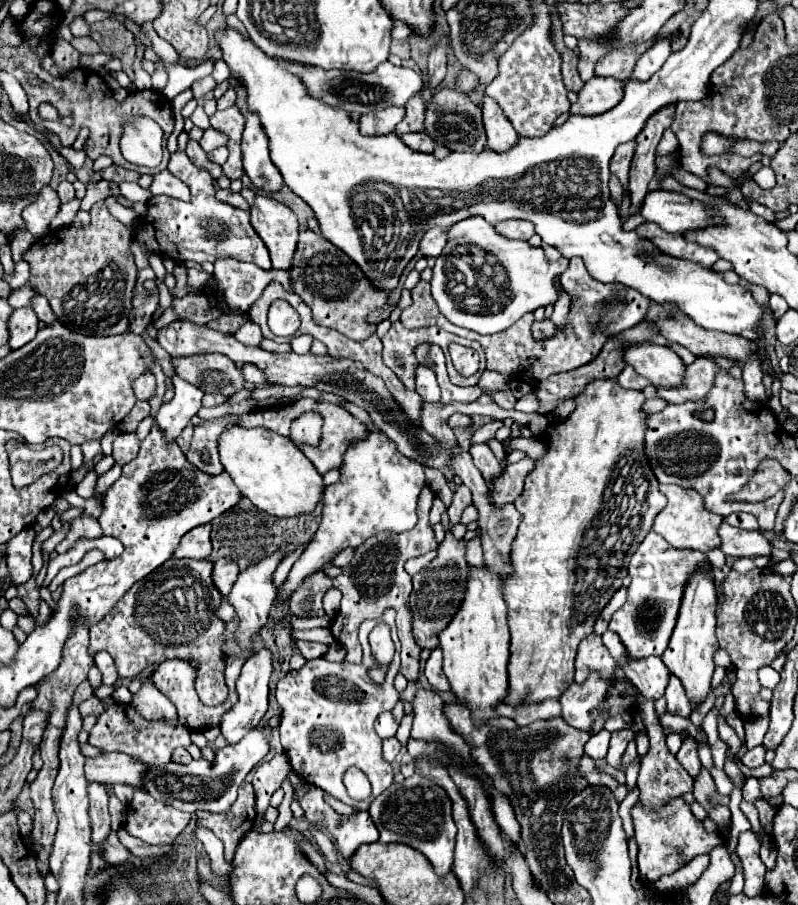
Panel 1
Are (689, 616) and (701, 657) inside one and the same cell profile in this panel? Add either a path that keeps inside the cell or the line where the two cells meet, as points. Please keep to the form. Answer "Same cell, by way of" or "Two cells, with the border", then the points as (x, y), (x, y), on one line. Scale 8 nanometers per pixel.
Same cell, by way of (699, 637)

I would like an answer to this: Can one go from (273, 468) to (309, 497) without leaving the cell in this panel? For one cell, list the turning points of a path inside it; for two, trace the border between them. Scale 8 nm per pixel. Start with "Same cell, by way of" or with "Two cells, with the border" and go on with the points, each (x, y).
Same cell, by way of (287, 481)

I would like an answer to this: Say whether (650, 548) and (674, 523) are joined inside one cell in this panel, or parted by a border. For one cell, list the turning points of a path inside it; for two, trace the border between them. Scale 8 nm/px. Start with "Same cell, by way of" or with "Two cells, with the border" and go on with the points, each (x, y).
Two cells, with the border (651, 531), (657, 532), (674, 548), (697, 550), (706, 555)

